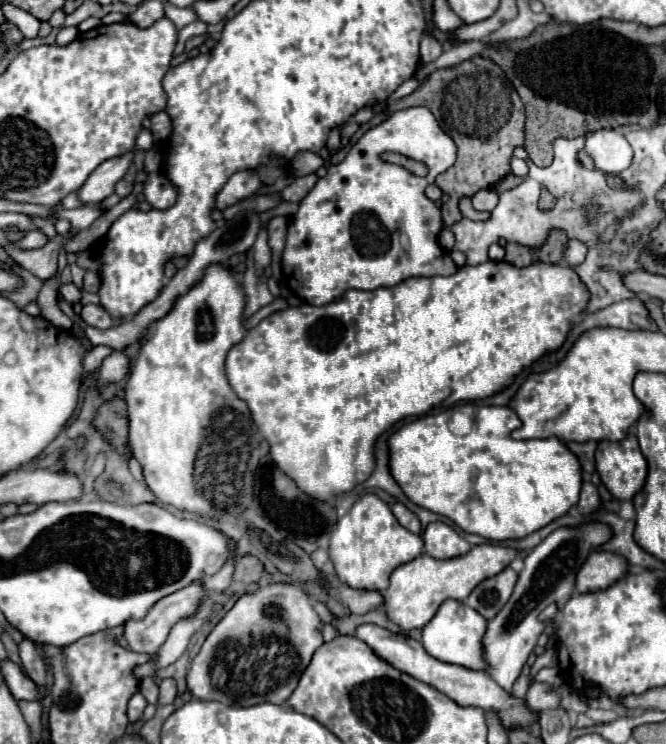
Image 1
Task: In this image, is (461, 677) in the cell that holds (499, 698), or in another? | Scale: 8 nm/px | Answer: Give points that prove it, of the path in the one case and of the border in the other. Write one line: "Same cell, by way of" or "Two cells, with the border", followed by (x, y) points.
Same cell, by way of (497, 698), (479, 686)

